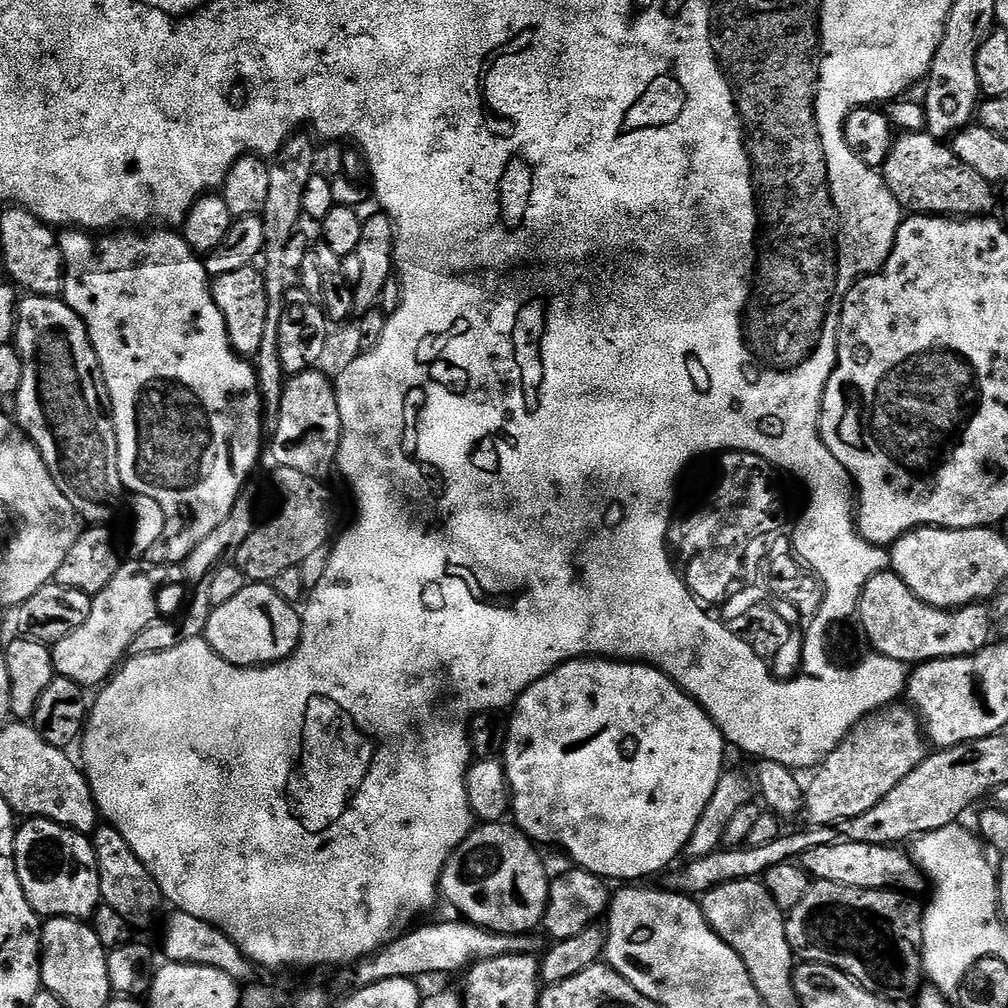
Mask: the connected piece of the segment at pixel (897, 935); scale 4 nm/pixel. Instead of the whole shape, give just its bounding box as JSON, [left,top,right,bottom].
[784,880,925,998]

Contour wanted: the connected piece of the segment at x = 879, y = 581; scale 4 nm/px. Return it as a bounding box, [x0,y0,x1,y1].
[858,570,994,666]

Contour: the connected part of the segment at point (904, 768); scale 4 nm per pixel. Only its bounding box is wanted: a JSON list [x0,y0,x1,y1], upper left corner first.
[804,702,926,826]

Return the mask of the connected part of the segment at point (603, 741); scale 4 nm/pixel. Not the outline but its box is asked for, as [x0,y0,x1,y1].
[502,655,726,882]

